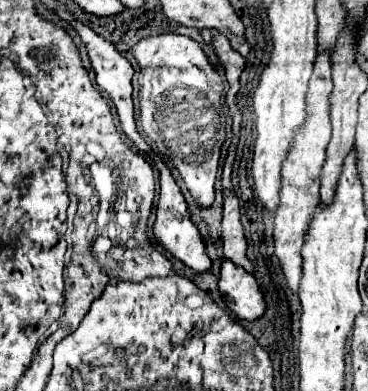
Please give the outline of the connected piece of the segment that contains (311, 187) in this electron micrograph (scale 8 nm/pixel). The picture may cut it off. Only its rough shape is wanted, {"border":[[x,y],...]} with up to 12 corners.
{"border":[[318,55],[306,123],[282,165],[274,255],[298,293],[306,225],[330,141],[330,57]]}

